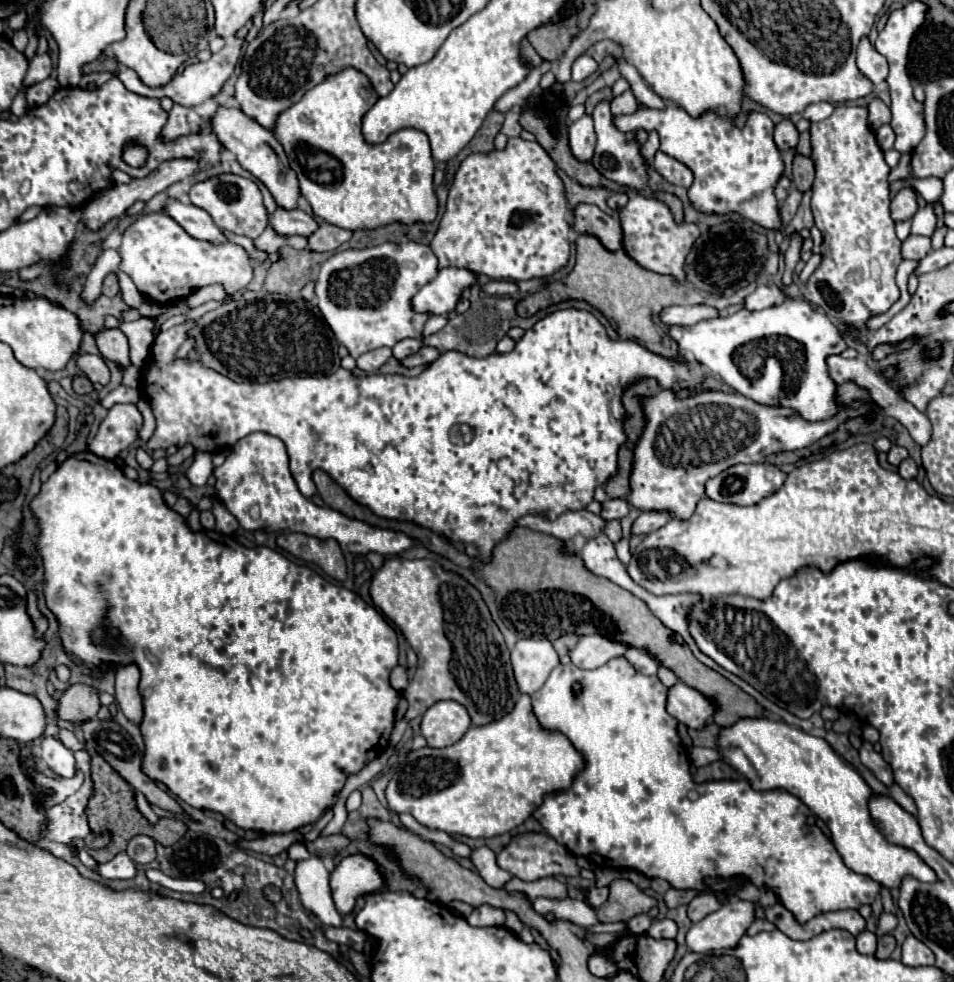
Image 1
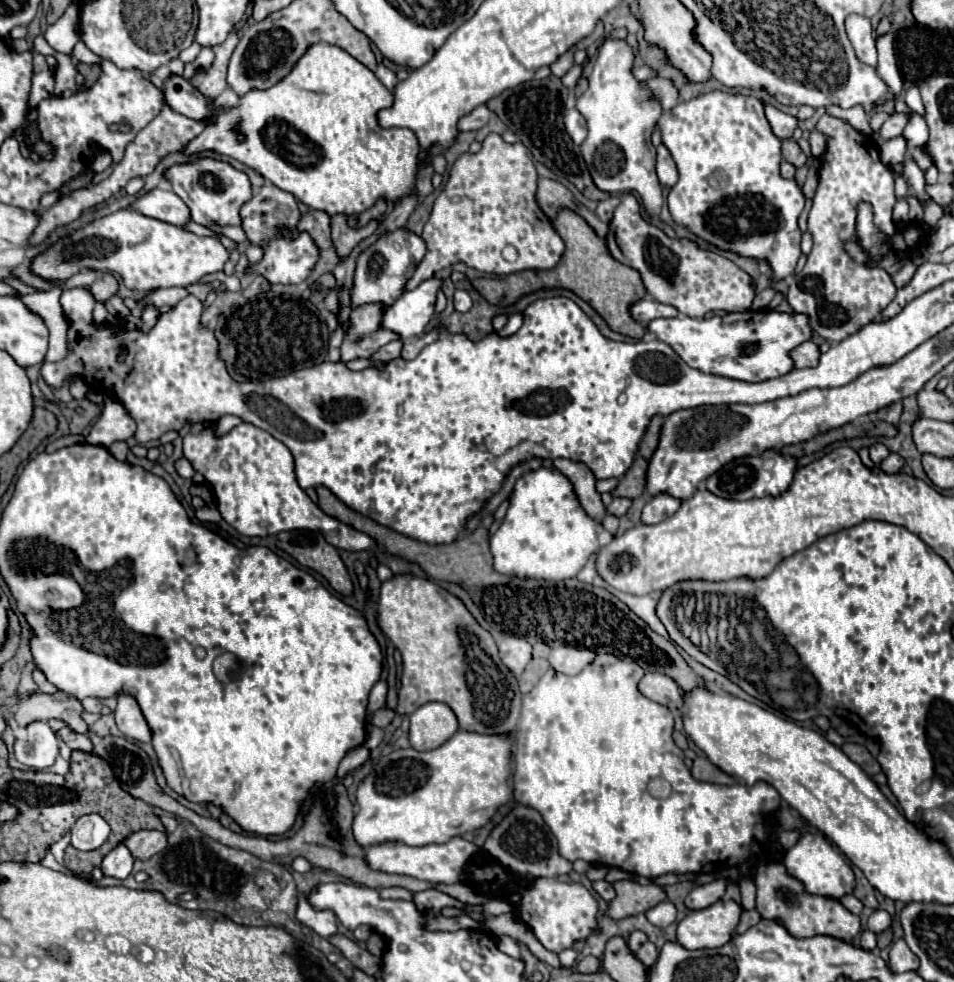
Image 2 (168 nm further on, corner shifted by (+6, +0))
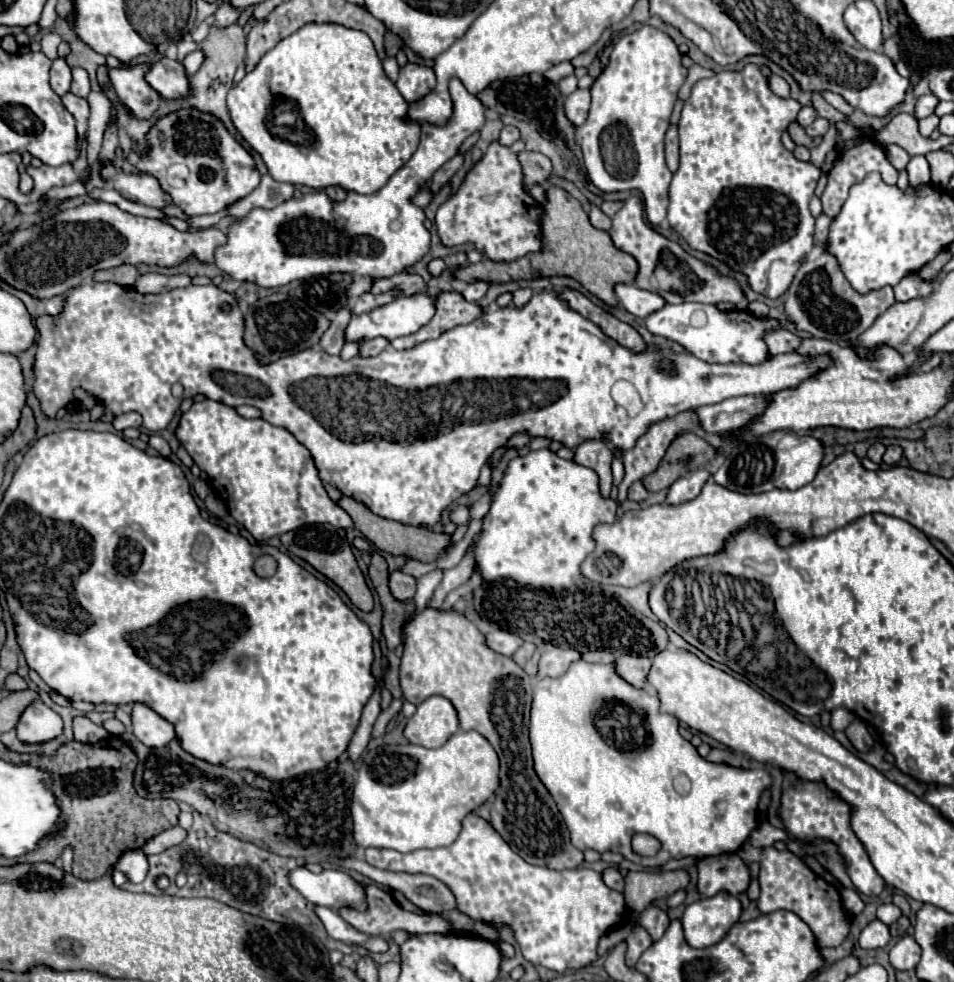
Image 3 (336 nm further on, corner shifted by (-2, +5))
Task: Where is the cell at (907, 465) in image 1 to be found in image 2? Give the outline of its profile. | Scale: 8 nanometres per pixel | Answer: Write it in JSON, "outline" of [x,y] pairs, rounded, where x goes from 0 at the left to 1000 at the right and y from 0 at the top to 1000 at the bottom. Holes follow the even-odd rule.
{"outline":[[[932,461],[932,465],[928,469],[923,469],[921,474],[928,482],[940,482],[947,476],[947,467],[940,461]]]}

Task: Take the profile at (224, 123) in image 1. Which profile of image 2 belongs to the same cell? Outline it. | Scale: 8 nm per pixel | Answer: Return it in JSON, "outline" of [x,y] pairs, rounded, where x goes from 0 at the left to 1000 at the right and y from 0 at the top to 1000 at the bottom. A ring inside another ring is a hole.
{"outline":[[[177,76],[171,82],[171,101],[181,113],[200,121],[213,121],[221,109],[221,103],[190,76]]]}

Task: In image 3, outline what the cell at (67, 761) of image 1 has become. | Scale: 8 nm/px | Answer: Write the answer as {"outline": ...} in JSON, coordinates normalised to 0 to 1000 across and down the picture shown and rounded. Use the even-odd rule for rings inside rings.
{"outline":[[[43,713],[35,715],[18,737],[18,752],[24,758],[45,758],[66,747],[66,733]]]}

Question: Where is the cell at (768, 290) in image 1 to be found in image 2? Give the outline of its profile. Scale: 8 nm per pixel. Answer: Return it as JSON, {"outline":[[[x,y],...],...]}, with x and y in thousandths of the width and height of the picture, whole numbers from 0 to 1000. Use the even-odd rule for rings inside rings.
{"outline":[[[657,197],[643,217],[643,231],[634,241],[638,258],[672,278],[676,296],[691,309],[705,311],[712,319],[722,323],[737,323],[743,317],[783,317],[791,302],[787,282],[764,264],[733,254],[720,243],[701,243],[693,233],[672,223],[670,205]]]}

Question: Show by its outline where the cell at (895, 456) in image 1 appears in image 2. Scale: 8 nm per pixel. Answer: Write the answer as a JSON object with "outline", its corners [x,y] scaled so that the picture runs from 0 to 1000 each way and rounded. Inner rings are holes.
{"outline":[[[917,451],[911,455],[911,463],[913,463],[913,469],[917,474],[921,474],[930,463],[932,463],[932,457],[926,453],[926,451]]]}

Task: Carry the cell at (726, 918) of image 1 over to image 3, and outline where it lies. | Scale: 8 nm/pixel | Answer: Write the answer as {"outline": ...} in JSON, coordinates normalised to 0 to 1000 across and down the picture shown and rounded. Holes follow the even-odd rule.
{"outline":[[[762,908],[747,914],[735,914],[722,921],[714,935],[718,957],[726,965],[747,963],[764,951],[775,933],[777,919]]]}

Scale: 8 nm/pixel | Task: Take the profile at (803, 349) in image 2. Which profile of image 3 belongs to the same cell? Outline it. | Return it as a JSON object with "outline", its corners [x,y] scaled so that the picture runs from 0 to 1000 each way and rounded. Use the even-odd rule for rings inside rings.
{"outline":[[[814,336],[814,338],[808,338],[806,342],[802,342],[802,348],[806,350],[806,358],[810,363],[814,363],[814,360],[823,360],[823,358],[835,358],[842,344],[838,344],[835,340],[827,338],[827,336]]]}

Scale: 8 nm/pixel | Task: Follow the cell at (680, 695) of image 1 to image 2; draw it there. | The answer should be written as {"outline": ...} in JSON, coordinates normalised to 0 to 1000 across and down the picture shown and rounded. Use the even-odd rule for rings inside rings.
{"outline":[[[676,685],[668,700],[676,710],[701,722],[714,722],[716,718],[716,710],[714,710],[710,696],[695,685]]]}

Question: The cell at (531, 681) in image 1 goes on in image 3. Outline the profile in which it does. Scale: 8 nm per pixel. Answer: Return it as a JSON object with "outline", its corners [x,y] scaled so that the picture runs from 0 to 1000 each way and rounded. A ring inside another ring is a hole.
{"outline":[[[521,642],[521,644],[510,646],[510,658],[527,668],[538,668],[546,656],[548,656],[546,648],[529,644],[529,642]]]}

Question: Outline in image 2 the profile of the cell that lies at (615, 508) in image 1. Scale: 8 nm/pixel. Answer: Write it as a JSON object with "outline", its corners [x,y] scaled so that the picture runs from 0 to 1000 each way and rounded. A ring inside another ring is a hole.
{"outline":[[[643,506],[643,512],[636,516],[636,522],[645,524],[645,526],[651,526],[657,522],[657,518],[661,516],[661,508],[655,508],[655,506]]]}

